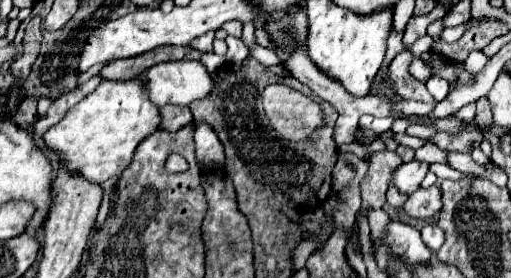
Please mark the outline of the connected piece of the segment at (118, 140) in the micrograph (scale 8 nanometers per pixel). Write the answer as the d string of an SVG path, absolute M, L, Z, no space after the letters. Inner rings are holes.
M144 77L132 81L102 81L86 99L74 105L60 123L44 133L44 141L58 155L64 155L64 161L72 171L102 183L120 175L128 163L132 163L136 147L148 135L158 131L160 123L160 109L148 99Z

